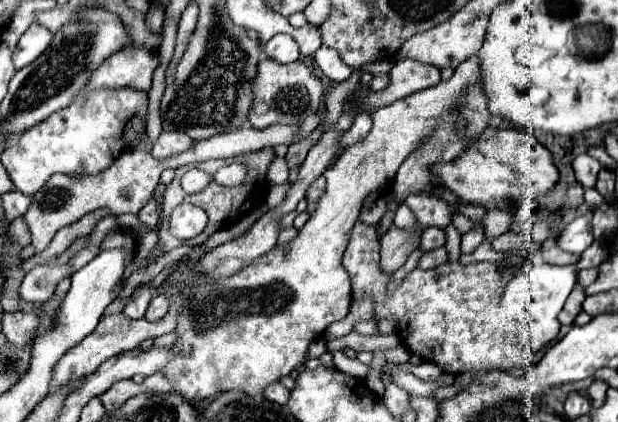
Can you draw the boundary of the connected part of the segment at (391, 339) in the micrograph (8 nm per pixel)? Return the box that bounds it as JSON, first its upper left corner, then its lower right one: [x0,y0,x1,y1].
[326,332,399,351]

